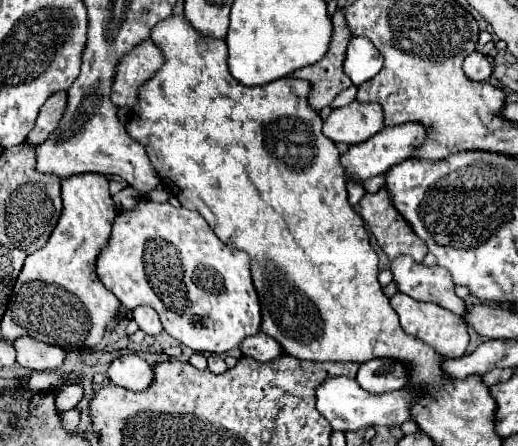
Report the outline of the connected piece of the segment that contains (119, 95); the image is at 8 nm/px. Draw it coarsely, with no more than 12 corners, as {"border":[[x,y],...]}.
{"border":[[142,41],[124,53],[110,101],[128,107],[138,87],[164,65],[160,49]]}

